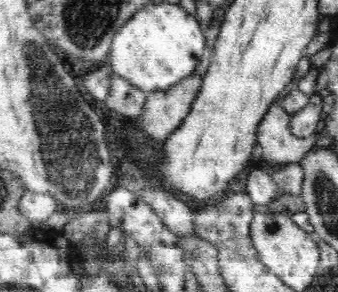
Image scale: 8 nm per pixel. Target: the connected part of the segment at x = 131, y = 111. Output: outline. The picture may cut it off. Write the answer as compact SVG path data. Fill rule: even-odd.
M113 73L108 79L111 81L111 88L105 103L109 110L119 116L140 118L148 102L148 92L129 84L128 81Z

